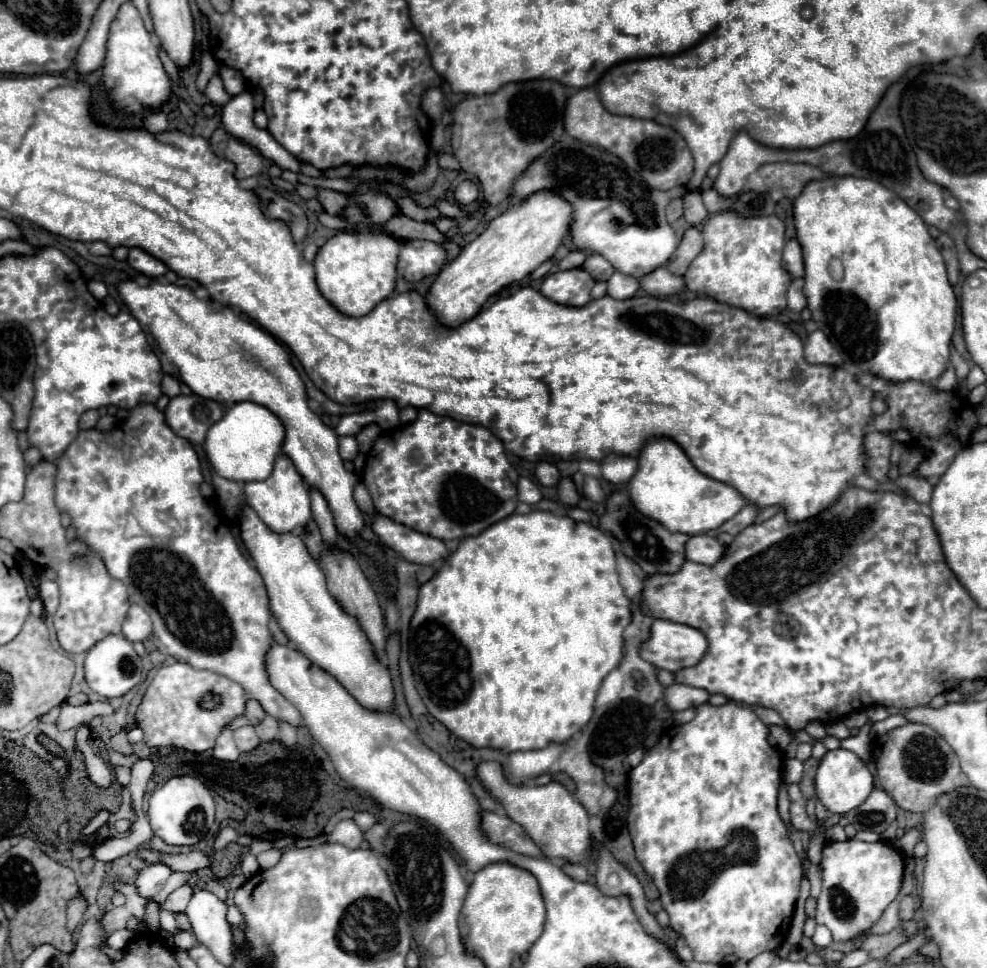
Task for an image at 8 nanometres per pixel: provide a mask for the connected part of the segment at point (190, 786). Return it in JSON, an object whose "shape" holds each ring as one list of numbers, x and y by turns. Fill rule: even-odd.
{"shape":[[173,777,149,797,147,815,149,815,149,823,151,823,155,837,161,837,169,845,195,845,207,835,207,831,211,829,211,825,215,821,215,805,213,805,209,789,199,779,195,779,195,777]]}

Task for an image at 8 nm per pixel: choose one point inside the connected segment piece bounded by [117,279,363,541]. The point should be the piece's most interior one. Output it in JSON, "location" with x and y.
{"location":[220,356]}

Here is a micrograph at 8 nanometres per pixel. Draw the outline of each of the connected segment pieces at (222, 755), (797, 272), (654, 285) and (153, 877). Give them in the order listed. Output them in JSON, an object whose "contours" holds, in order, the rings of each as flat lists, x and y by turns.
{"contours":[[[225,725,213,747,213,757,221,759,221,761,235,761,239,755,241,755,241,751,237,749,237,745,233,741,233,731,229,725]],[[791,239,785,243,785,251,783,251,783,267,785,271,795,279,795,277,803,277,803,257,801,257,801,247,797,239]],[[665,267,655,269,647,277,643,277,639,283,641,283,641,289,645,289,653,297,673,297,673,295,679,295,685,287,683,277,673,275]],[[153,863,143,867,141,871,137,871,137,879,135,879,137,893,145,899,155,897,163,889,169,875,171,875,171,869,163,863]]]}

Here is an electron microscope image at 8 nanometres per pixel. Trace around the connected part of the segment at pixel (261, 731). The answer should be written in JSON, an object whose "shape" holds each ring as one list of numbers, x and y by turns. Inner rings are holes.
{"shape":[[267,715,267,717,265,717,261,723,257,723,253,729,255,729,255,733,257,733,257,737,259,737,261,741,273,741,273,739,277,739,279,723,277,723,275,717]]}

